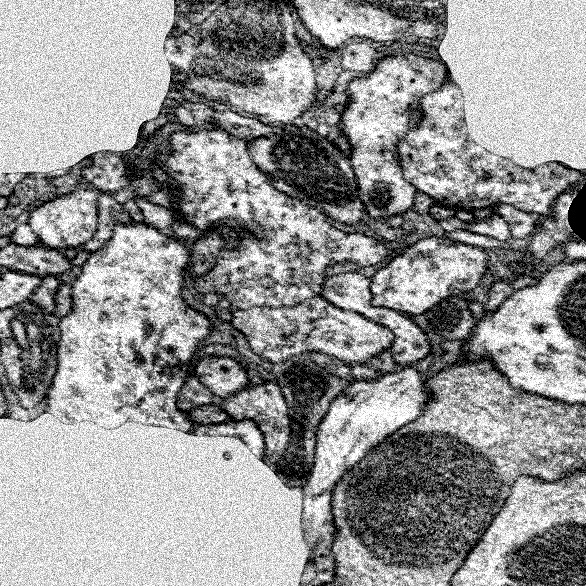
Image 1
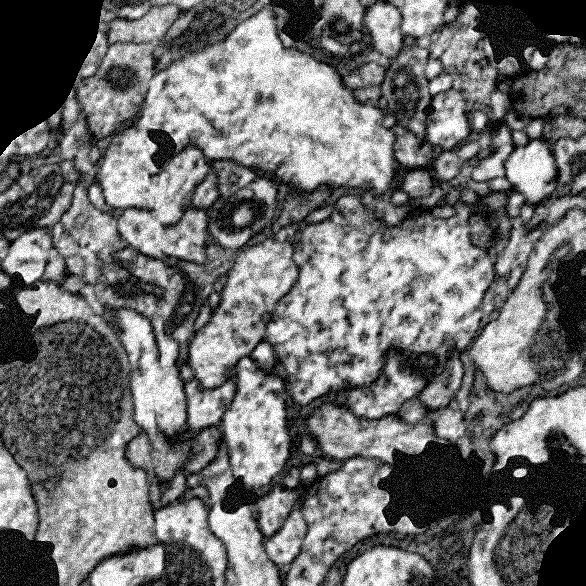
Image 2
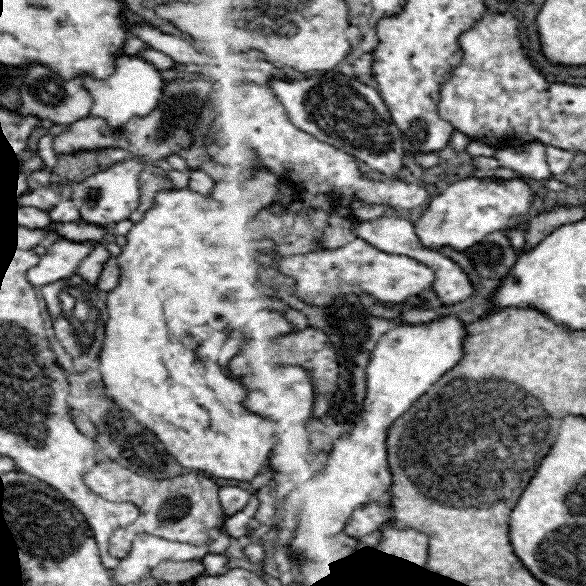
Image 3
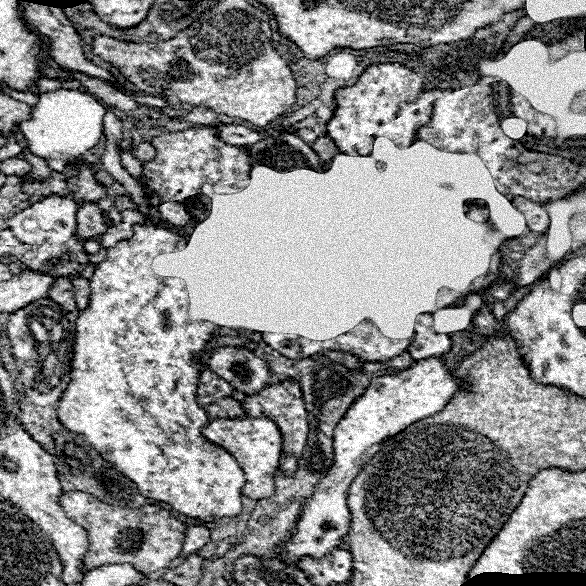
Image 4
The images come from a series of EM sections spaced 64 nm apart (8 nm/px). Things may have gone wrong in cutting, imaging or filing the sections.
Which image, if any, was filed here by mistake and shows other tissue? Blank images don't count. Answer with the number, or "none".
none

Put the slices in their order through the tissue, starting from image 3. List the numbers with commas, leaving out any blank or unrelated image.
3, 1, 4, 2

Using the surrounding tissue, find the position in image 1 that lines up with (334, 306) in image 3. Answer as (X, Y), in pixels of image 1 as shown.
(289, 359)

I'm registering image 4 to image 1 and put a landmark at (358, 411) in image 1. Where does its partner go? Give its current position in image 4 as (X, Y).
(376, 406)

